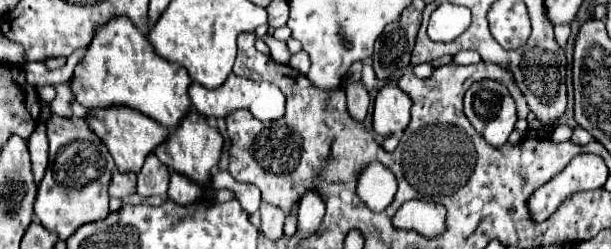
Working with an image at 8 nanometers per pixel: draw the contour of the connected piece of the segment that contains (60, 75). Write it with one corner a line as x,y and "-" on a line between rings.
87,48
75,50
75,54
71,54
67,58
67,64
61,70
47,70
45,62
27,62
25,70
27,70
27,82
31,82
31,86
47,86
47,84
61,84
67,82
77,66
77,62
83,58
83,54
87,52

